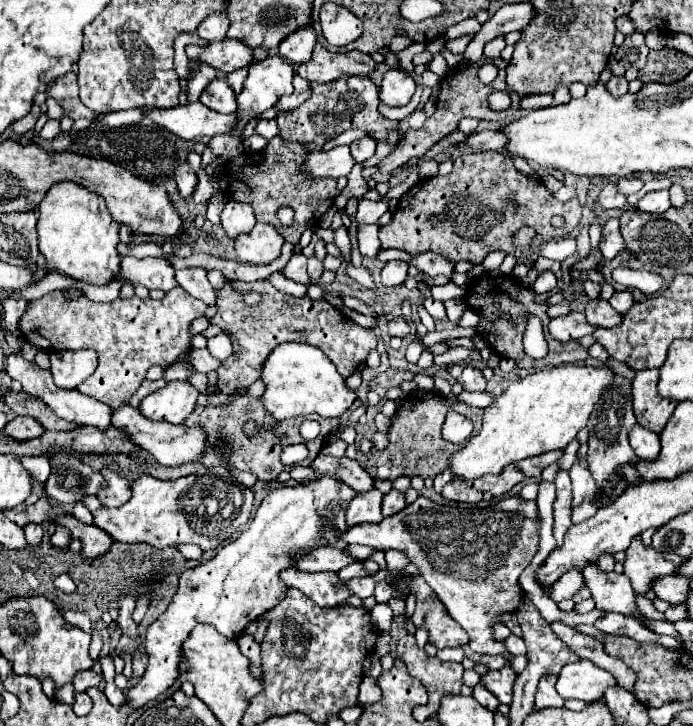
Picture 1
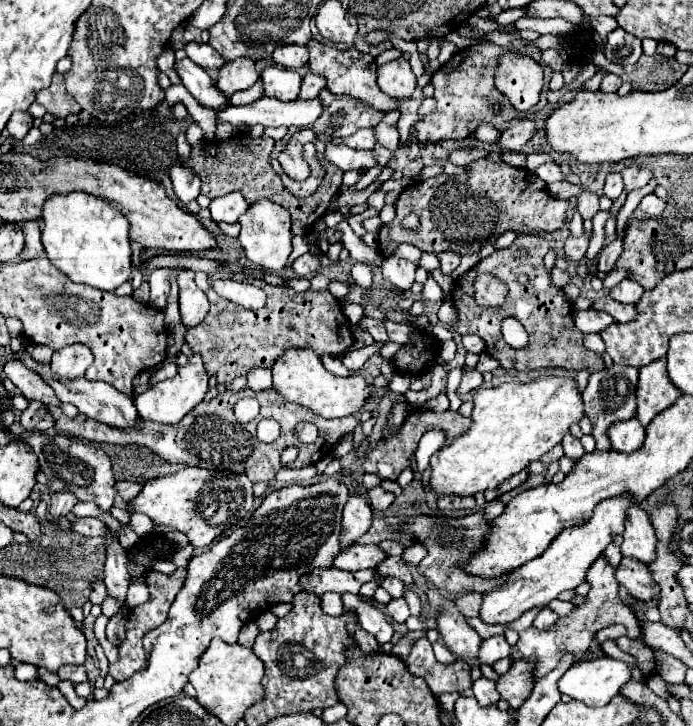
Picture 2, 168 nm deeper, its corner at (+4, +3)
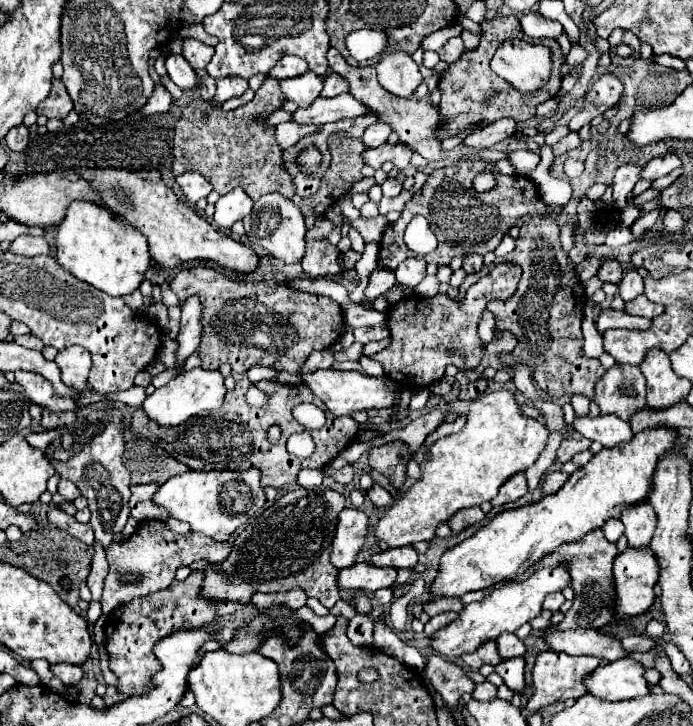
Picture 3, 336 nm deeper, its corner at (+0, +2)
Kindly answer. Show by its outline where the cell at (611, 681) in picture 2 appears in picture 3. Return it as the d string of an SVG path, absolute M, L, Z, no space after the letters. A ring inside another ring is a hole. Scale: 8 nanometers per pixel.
M618 659L594 669L584 677L584 685L590 695L604 701L626 701L650 693L644 667L632 659Z

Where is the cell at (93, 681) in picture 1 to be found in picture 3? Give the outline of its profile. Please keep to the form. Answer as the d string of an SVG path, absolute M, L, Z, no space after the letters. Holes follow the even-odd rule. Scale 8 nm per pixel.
M56 663L50 667L50 671L54 673L54 677L58 677L64 685L76 685L82 677L84 671L78 665L70 665L70 663Z

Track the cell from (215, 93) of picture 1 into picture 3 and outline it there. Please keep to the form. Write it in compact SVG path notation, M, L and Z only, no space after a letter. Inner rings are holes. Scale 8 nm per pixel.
M174 53L168 55L166 69L168 69L168 77L182 89L196 89L200 85L200 77L182 55L174 55Z

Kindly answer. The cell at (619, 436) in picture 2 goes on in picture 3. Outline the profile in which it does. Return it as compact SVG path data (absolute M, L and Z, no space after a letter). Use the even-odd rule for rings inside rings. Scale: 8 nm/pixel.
M608 415L608 417L580 417L574 421L576 431L582 433L586 439L590 441L598 441L602 443L602 447L616 447L622 443L632 441L634 433L628 421L616 417L616 415Z

